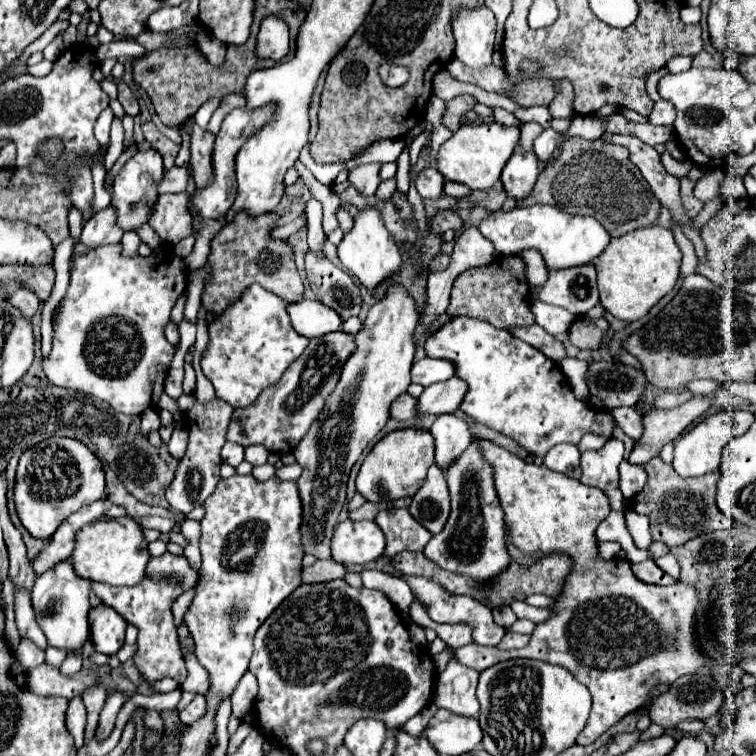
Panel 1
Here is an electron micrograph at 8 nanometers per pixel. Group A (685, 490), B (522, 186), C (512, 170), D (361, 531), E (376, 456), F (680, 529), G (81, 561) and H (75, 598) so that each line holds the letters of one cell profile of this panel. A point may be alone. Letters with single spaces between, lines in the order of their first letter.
A F
B C
D
E
G
H

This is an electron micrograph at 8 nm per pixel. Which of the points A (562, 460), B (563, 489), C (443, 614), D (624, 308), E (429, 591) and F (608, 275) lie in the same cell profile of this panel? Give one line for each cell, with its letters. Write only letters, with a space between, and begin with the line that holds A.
A
B
C E
D F

